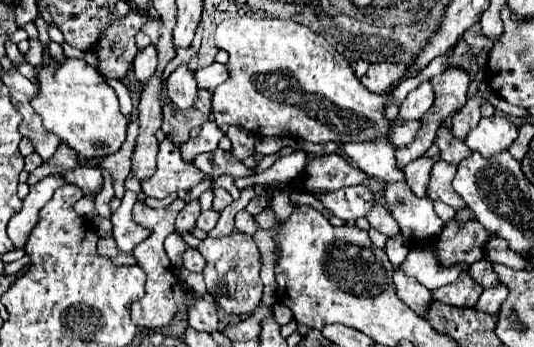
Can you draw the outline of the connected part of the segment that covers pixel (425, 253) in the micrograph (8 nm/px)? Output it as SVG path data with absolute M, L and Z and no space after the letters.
M424 241L424 243L414 243L410 247L408 257L404 259L404 263L398 269L402 269L410 277L416 277L424 287L428 287L432 291L436 287L452 283L460 275L462 269L468 269L468 265L462 263L462 265L454 265L450 269L442 269L438 265L438 261L434 259L430 247L426 247L426 241Z

